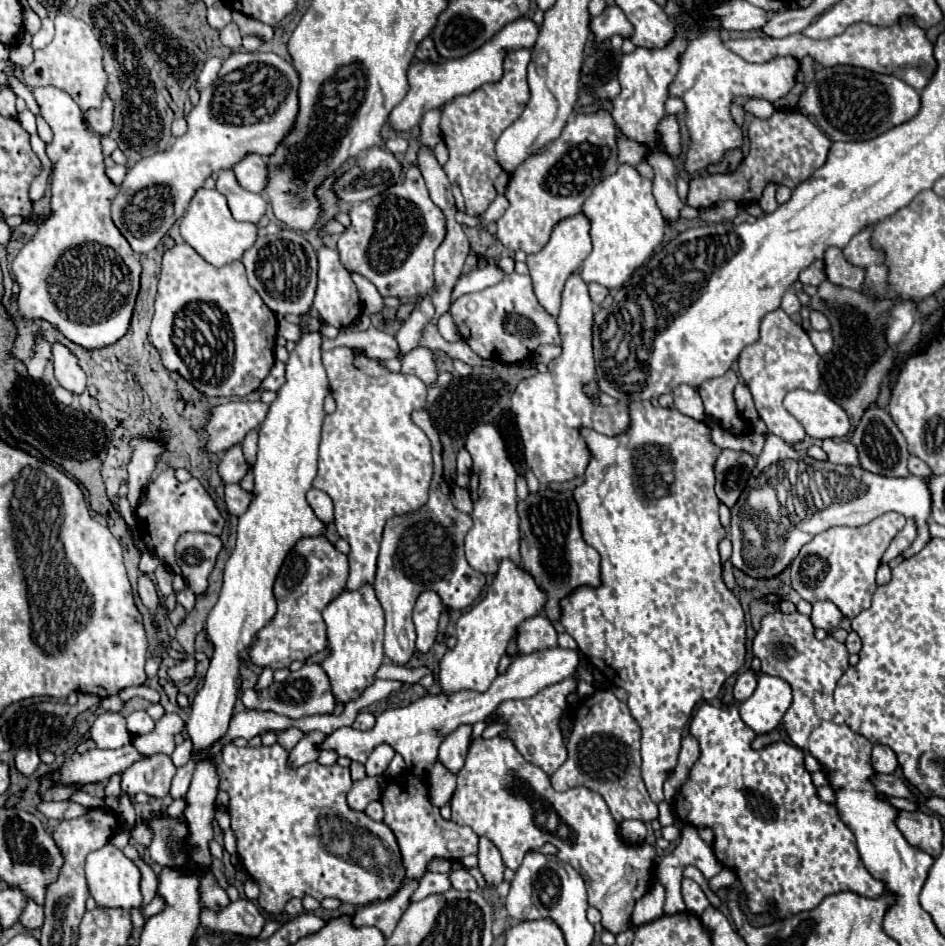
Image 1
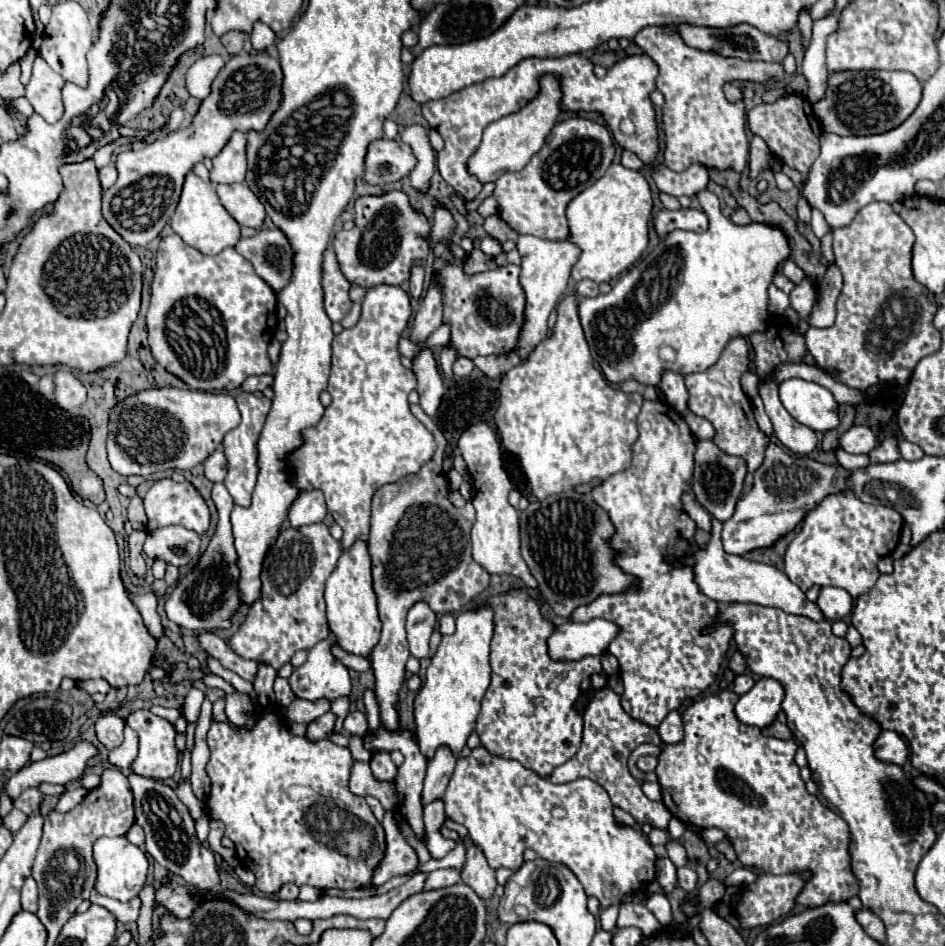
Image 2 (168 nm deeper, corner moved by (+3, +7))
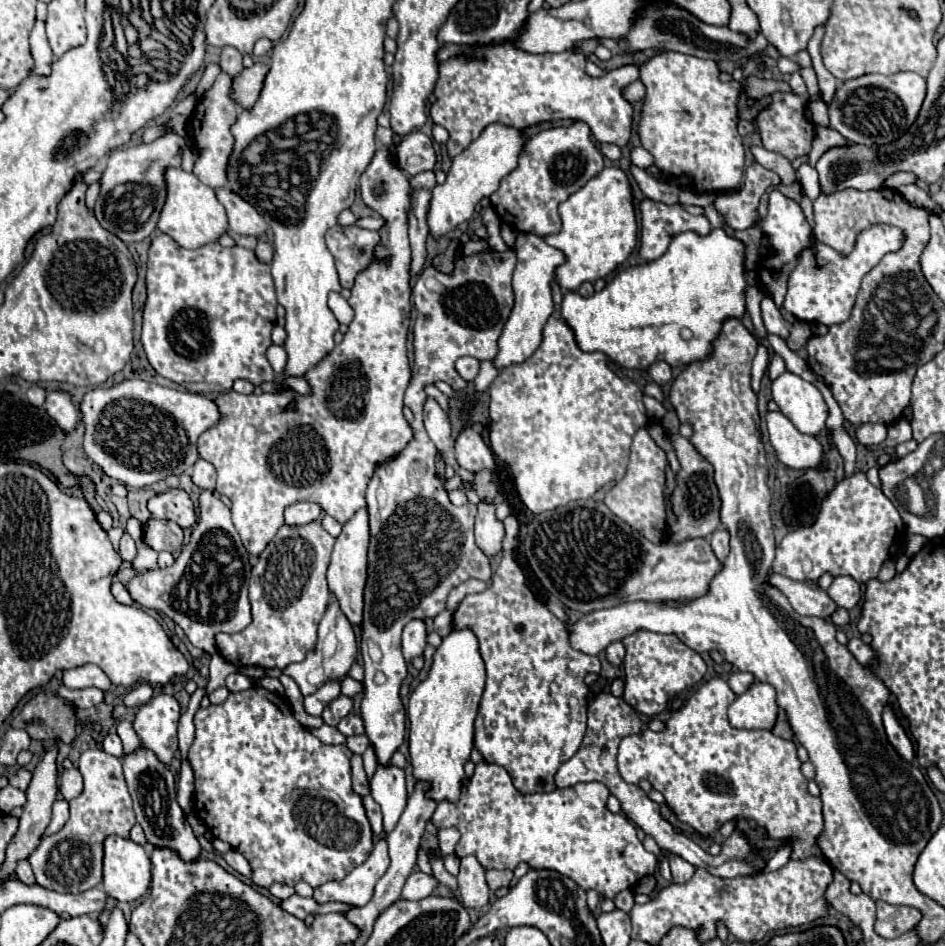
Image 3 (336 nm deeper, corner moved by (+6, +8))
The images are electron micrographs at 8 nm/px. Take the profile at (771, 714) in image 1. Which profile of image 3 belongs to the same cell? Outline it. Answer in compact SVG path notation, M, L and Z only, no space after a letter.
M754 682L728 708L728 722L740 730L772 730L776 714L776 690L770 684Z

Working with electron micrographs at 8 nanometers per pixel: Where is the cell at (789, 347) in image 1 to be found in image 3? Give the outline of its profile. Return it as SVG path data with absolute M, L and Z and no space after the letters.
M782 412L766 414L770 444L778 456L778 460L792 470L808 470L820 468L824 462L822 444L808 434L796 430L796 426Z

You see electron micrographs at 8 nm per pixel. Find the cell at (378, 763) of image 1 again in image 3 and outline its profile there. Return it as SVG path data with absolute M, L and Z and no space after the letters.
M378 766L372 784L372 798L380 804L384 814L384 832L388 834L398 824L406 806L404 770L396 766Z

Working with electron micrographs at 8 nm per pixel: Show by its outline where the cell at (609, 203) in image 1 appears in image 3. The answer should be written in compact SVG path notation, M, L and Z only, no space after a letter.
M604 168L582 190L574 192L558 206L562 228L558 234L544 236L544 242L566 254L564 264L556 268L556 282L576 292L582 282L594 282L616 270L636 248L636 212L632 204L632 190L626 174L616 168Z

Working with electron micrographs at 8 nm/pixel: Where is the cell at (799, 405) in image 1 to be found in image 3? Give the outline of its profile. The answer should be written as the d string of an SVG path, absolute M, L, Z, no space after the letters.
M784 372L772 382L772 400L802 434L816 436L824 430L828 406L812 382Z

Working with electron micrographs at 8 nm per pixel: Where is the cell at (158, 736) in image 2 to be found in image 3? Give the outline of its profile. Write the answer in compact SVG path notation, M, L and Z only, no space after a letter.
M158 694L146 702L134 720L134 730L138 732L142 746L150 748L164 764L170 764L176 752L178 720L180 704L174 696L168 694Z

